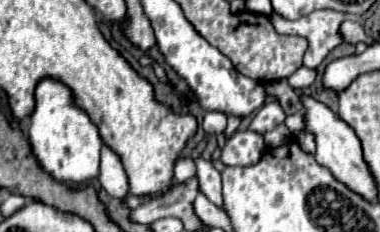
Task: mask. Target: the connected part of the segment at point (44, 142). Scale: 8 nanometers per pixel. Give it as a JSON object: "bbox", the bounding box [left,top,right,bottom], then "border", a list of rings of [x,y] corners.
{"bbox":[27,80,103,184],"border":[[[41,80],[41,84],[37,84],[37,90],[35,90],[35,100],[37,100],[37,106],[35,106],[35,112],[31,114],[31,126],[29,126],[27,138],[31,142],[31,152],[37,164],[41,166],[41,170],[65,184],[81,184],[81,182],[89,182],[97,178],[99,176],[99,154],[103,146],[99,128],[91,122],[85,110],[73,104],[73,96],[69,88],[65,88],[65,84],[57,84],[57,80]]]}

